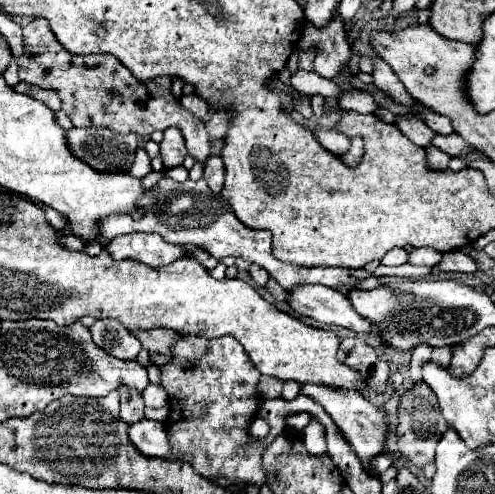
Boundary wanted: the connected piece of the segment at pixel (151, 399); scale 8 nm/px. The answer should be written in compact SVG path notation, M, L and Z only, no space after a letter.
M152 382L142 392L142 398L144 398L146 406L150 406L150 408L162 408L162 406L168 404L168 398L166 398L164 388L158 386L158 384L152 384Z

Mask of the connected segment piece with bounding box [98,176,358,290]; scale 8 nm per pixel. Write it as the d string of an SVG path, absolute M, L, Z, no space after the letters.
M164 176L154 188L146 190L142 198L138 200L138 208L142 208L142 218L134 220L128 214L112 214L104 216L98 220L98 236L102 240L112 240L122 234L130 232L154 232L160 234L166 242L172 244L194 244L204 248L210 256L222 260L226 256L234 258L244 258L248 262L256 262L262 268L268 270L268 274L288 290L288 286L294 286L296 282L308 282L308 284L324 284L330 288L336 288L338 282L344 282L354 288L358 280L354 280L346 268L306 268L306 266L296 266L288 262L278 262L272 254L272 234L264 230L252 230L246 228L240 220L234 218L232 210L228 208L228 202L220 194L214 194L204 180L186 180L186 182L176 182L168 176Z

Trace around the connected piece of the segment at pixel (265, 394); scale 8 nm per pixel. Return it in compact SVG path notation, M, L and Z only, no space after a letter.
M262 376L258 386L260 386L260 394L262 394L262 398L280 398L280 390L282 390L284 382L280 382L280 380L276 380L276 378Z

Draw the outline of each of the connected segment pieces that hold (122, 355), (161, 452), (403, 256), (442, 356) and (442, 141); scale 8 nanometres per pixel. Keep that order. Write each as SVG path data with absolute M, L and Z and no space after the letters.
M108 318L108 322L96 320L90 334L98 348L120 360L136 360L138 352L142 350L138 338L134 338L120 322L112 318Z
M140 420L128 426L128 438L146 458L164 458L170 450L168 434L164 434L164 424L156 420Z
M394 248L390 250L382 260L380 260L384 266L402 266L408 262L408 252L404 248Z
M434 348L432 352L432 360L434 362L440 362L440 366L448 366L450 364L450 358L452 358L452 348Z
M450 134L450 138L434 136L434 138L432 138L432 146L440 148L440 150L446 152L448 156L460 156L460 154L472 152L472 148L470 148L458 134Z

